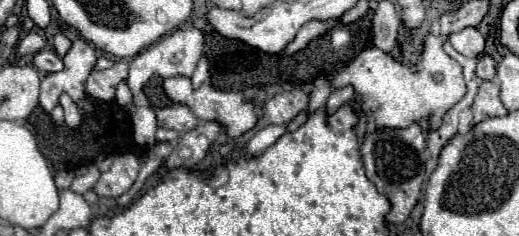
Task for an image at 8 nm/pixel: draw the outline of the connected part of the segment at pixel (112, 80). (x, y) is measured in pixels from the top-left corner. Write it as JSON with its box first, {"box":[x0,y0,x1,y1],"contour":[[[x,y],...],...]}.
{"box":[87,60,129,102],"contour":[[[127,60],[115,62],[113,68],[109,68],[109,70],[101,70],[101,72],[93,70],[87,80],[87,92],[101,102],[111,102],[111,100],[115,100],[117,84],[127,78],[127,72],[129,72]]]}

